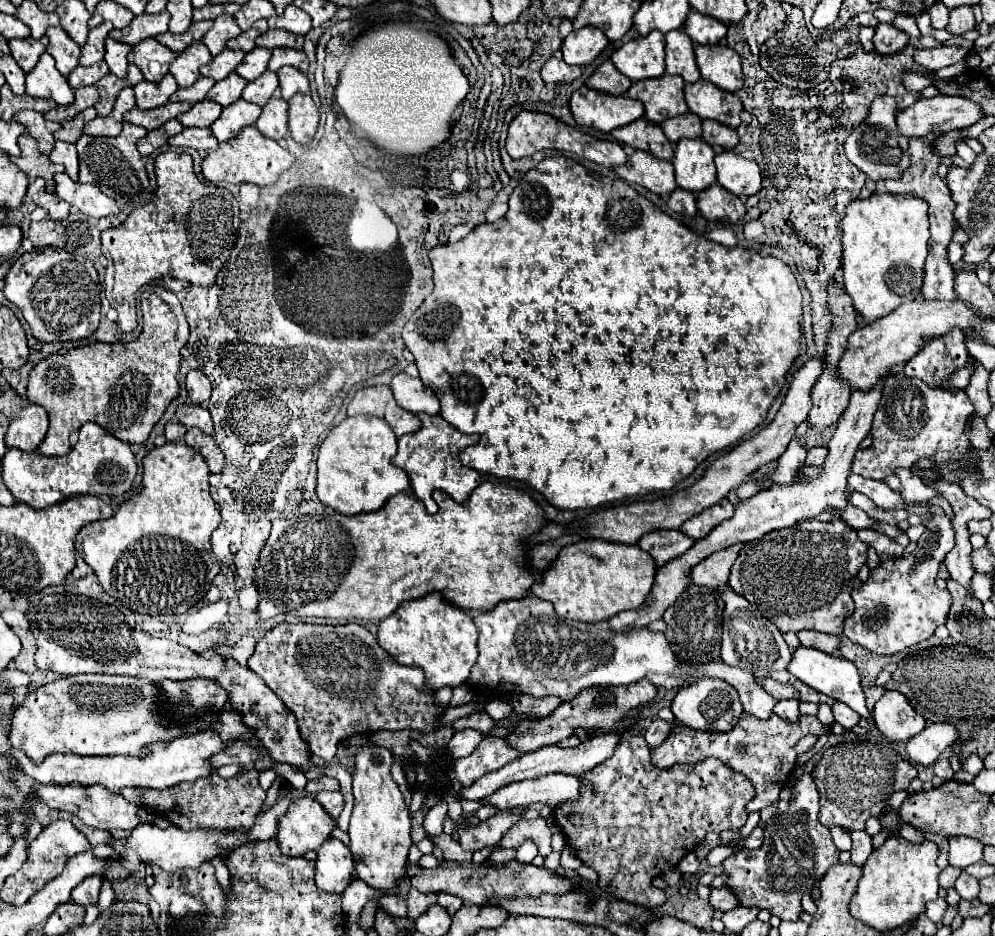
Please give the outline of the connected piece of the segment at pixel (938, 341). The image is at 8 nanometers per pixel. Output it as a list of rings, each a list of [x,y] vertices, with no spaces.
[[[951,329],[951,333],[943,337],[927,339],[923,349],[903,365],[903,373],[939,387],[945,377],[965,365],[967,355],[965,335],[959,333],[959,329]]]

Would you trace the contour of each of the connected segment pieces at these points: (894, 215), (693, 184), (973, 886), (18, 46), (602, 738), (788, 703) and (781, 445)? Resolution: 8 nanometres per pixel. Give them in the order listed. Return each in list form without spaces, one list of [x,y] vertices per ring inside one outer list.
[[[875,193],[867,199],[855,199],[841,221],[843,229],[843,277],[845,291],[853,299],[855,311],[863,323],[889,315],[897,305],[915,299],[923,283],[923,265],[927,259],[929,221],[927,203],[913,195]]]
[[[681,139],[675,147],[673,167],[679,187],[699,193],[715,183],[715,151],[703,139]]]
[[[961,875],[955,881],[955,889],[961,895],[961,899],[977,899],[977,895],[979,895],[979,881],[975,877]]]
[[[27,37],[27,39],[11,39],[9,41],[11,55],[25,73],[29,73],[37,65],[45,47],[47,47],[47,37],[41,37],[41,39]]]
[[[595,735],[587,743],[577,745],[575,749],[559,749],[559,747],[551,745],[551,747],[543,747],[543,749],[531,751],[527,755],[523,753],[517,761],[511,761],[509,765],[501,767],[499,771],[487,773],[479,781],[475,781],[469,789],[463,789],[463,797],[465,799],[477,799],[479,801],[479,799],[491,795],[491,793],[495,793],[495,789],[505,787],[505,785],[509,785],[513,781],[535,779],[535,777],[543,777],[547,773],[587,773],[589,769],[593,769],[595,765],[603,763],[607,757],[613,755],[613,749],[617,747],[617,741],[619,741],[619,735]]]
[[[781,699],[777,701],[775,709],[773,709],[781,719],[789,719],[789,721],[797,721],[799,719],[799,701],[795,699]]]
[[[813,357],[803,367],[799,367],[793,373],[791,385],[787,389],[787,395],[785,395],[783,405],[777,411],[775,419],[767,427],[763,427],[755,437],[739,443],[735,449],[731,449],[729,453],[715,459],[709,465],[709,469],[705,471],[705,475],[697,483],[693,483],[689,489],[675,491],[675,493],[667,495],[665,499],[657,499],[657,501],[637,501],[637,503],[597,511],[597,513],[593,513],[593,515],[589,515],[577,523],[579,533],[587,533],[589,537],[601,537],[601,539],[615,541],[615,543],[635,545],[643,533],[657,531],[657,529],[679,529],[689,517],[693,517],[699,511],[719,503],[721,499],[725,499],[729,495],[729,491],[737,489],[753,471],[757,471],[761,465],[765,465],[769,461],[779,459],[785,453],[795,429],[799,427],[799,423],[803,423],[807,419],[807,415],[811,411],[811,397],[809,395],[811,395],[811,389],[815,385],[815,379],[821,375],[823,369],[825,369],[825,363],[819,357]]]

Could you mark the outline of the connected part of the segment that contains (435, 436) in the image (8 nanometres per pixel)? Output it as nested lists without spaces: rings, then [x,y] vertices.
[[[421,413],[419,419],[423,423],[421,429],[417,433],[409,433],[399,439],[399,451],[393,457],[393,465],[407,471],[407,475],[411,477],[411,487],[413,487],[415,495],[425,503],[427,512],[433,515],[437,512],[435,501],[432,498],[433,491],[437,491],[437,489],[445,491],[453,501],[467,501],[471,491],[481,483],[479,471],[465,467],[459,461],[459,451],[469,445],[475,445],[479,441],[479,437],[459,433],[455,427],[447,425],[447,421],[443,421],[443,417],[439,417],[439,415]]]

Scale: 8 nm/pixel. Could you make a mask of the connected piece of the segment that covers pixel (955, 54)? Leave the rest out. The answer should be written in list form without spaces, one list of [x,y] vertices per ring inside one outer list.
[[[933,47],[933,49],[917,49],[913,59],[923,69],[937,71],[937,69],[963,61],[967,57],[967,53],[969,53],[969,49],[965,49],[965,47]]]

